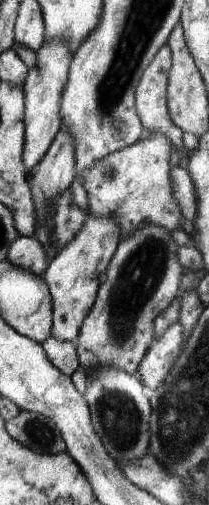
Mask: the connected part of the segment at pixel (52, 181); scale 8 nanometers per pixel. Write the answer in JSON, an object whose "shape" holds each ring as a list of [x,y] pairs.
{"shape":[[[63,127],[59,129],[57,136],[53,139],[51,146],[47,149],[45,156],[28,172],[29,186],[32,192],[32,198],[34,200],[34,206],[36,208],[36,233],[34,237],[43,245],[46,252],[46,258],[53,260],[56,249],[50,244],[50,232],[48,231],[48,223],[44,218],[48,215],[48,210],[52,209],[52,202],[54,196],[62,193],[65,189],[70,188],[70,184],[76,177],[76,160],[74,140],[70,135],[70,132]]]}

